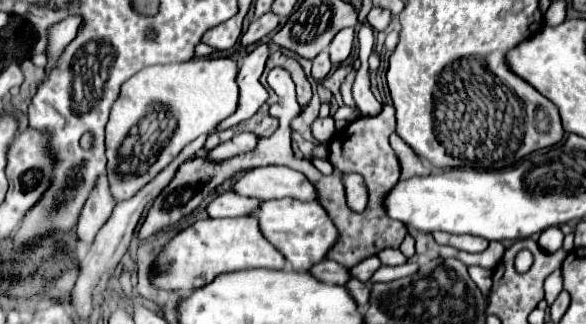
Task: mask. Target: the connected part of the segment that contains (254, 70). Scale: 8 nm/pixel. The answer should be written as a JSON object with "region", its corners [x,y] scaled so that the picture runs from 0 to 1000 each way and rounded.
{"region":[[[440,136],[427,167],[420,167],[410,191],[410,222],[406,222],[406,272],[410,272],[410,315],[406,315],[406,340],[396,352],[396,364],[386,364],[386,377],[372,383],[365,395],[365,407],[372,401],[386,401],[396,395],[399,383],[430,364],[444,327],[457,309],[457,284],[451,278],[451,265],[444,259],[444,235],[451,222],[457,185],[457,142],[454,136]]]}

